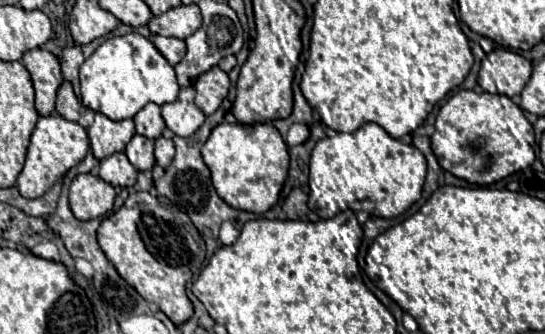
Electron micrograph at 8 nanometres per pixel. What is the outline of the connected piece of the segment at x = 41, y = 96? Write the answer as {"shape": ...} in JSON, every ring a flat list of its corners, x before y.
{"shape":[[42,48,30,50,22,56,22,64,32,76,36,90,36,110,40,116,50,116,54,112,56,94,60,84,64,82,58,58]]}

